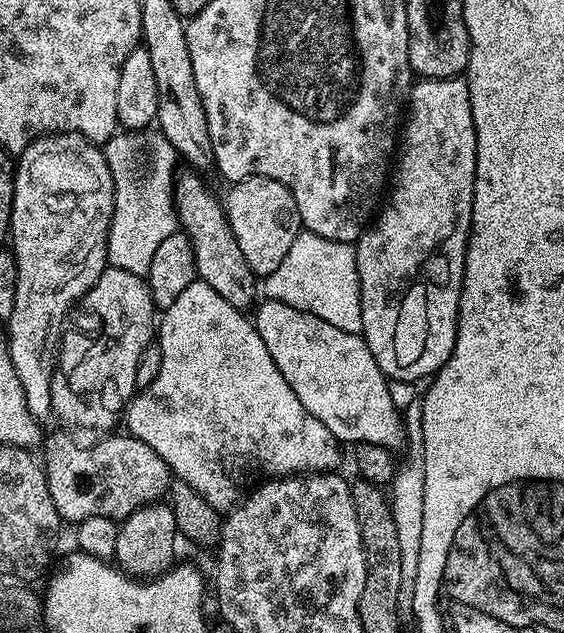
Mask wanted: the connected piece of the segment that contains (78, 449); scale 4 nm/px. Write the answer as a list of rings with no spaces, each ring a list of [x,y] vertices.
[[[60,430],[64,431],[56,431],[43,440],[42,462],[56,511],[65,520],[106,517],[120,521],[140,507],[161,502],[169,494],[174,482],[172,470],[141,439],[127,433],[108,433],[97,438],[97,443],[79,443],[71,430]]]

